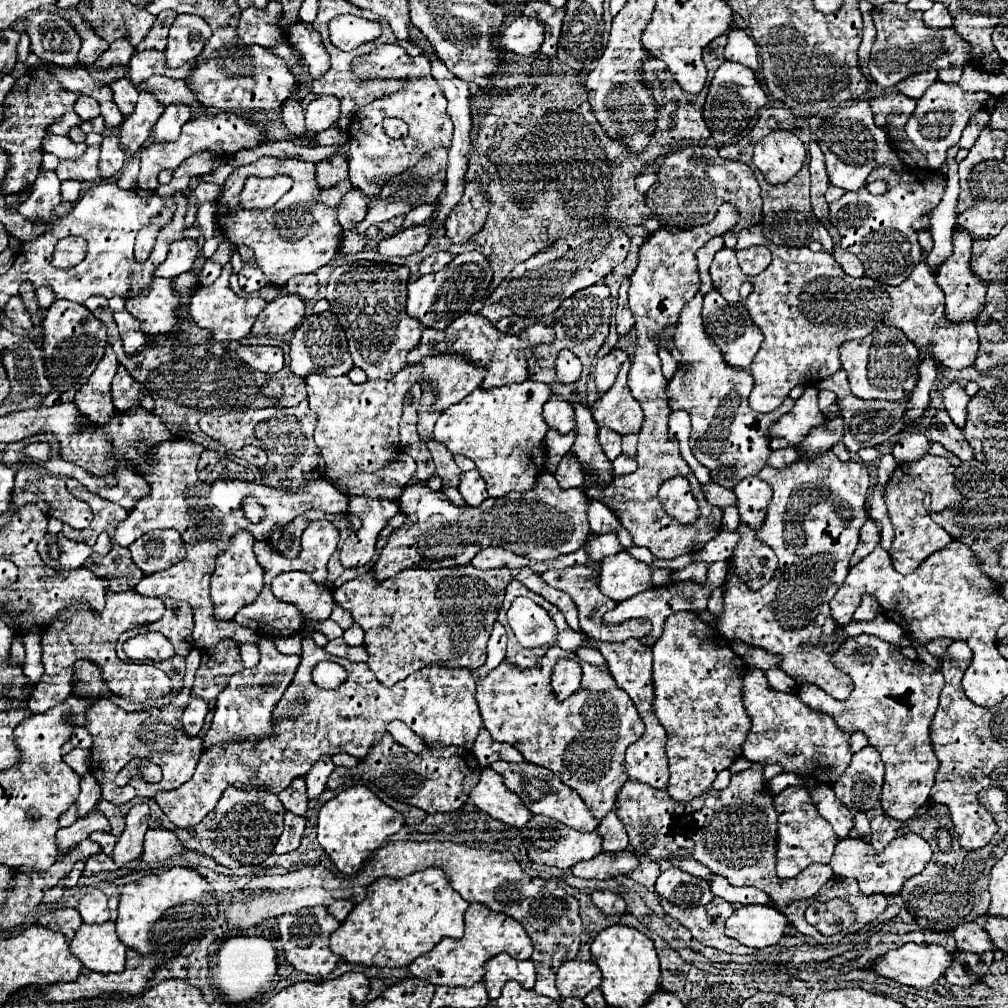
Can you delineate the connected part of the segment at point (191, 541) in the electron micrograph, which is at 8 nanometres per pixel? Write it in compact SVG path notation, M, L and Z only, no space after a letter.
M165 440L151 446L147 450L151 464L135 466L151 490L147 496L137 500L135 508L115 528L115 542L119 546L129 546L133 540L155 528L175 528L183 536L187 556L175 566L144 576L135 590L143 596L169 596L189 602L195 616L193 638L199 650L219 642L219 638L233 638L239 644L259 642L259 636L253 630L239 626L235 620L215 622L211 618L209 576L211 570L215 570L215 550L223 550L223 546L227 546L227 538L235 534L235 530L251 530L255 540L267 540L271 526L285 526L305 510L315 508L329 514L347 512L347 496L339 494L339 490L335 490L335 486L325 478L309 482L303 490L275 490L240 480L217 480L212 486L199 482L197 462L203 450L205 448L193 440Z

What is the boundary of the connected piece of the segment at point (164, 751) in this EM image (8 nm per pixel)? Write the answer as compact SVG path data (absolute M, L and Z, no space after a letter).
M183 686L171 700L171 704L157 708L157 710L139 710L139 712L125 712L123 708L115 706L109 698L99 698L95 702L95 706L91 706L91 710L87 710L87 730L93 734L93 748L91 748L91 774L95 776L95 780L99 782L99 786L105 792L105 798L109 794L109 790L113 792L115 786L115 776L117 772L131 760L131 758L147 758L153 764L161 766L163 770L163 790L175 790L181 784L185 784L191 774L195 772L195 766L199 762L199 756L203 752L203 740L201 738L193 738L189 736L183 726L181 726L181 712L187 706L191 696L189 686Z

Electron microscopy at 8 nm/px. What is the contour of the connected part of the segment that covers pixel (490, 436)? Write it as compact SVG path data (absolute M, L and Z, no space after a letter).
M529 378L525 382L505 384L497 388L475 388L469 396L465 396L459 404L447 408L433 430L433 436L437 442L447 446L449 452L459 452L467 458L471 458L481 472L483 480L487 482L487 492L493 498L499 498L499 494L507 494L511 490L523 492L529 490L535 482L535 474L541 474L545 470L543 458L545 458L545 444L543 438L547 434L547 428L543 426L541 408L551 396L551 386L545 382L531 382Z

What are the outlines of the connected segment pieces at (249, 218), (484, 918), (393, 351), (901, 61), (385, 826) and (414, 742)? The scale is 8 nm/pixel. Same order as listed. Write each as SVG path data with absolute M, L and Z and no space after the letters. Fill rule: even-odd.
M259 158L253 164L235 168L225 180L221 194L215 198L217 224L233 244L245 244L255 252L257 264L269 282L283 286L295 274L315 272L317 268L329 264L339 250L341 226L337 220L337 208L325 208L317 202L319 186L315 184L315 164L297 158ZM287 174L295 178L291 190L267 210L245 210L239 204L239 194L247 176L277 176ZM321 208L321 210L309 210Z
M473 902L465 912L465 936L463 938L443 938L429 952L429 958L427 958L427 954L419 956L409 966L409 970L413 972L413 976L417 976L425 982L431 982L431 984L473 986L485 974L483 964L501 952L509 952L517 960L527 960L527 958L531 958L533 946L531 946L527 932L515 918L501 914L501 912L493 912L485 904Z
M349 262L333 270L327 284L329 310L339 318L349 340L349 354L369 380L387 380L407 364L407 352L419 342L421 322L407 314L407 282L409 268L383 262Z
M887 2L871 10L873 24L877 28L875 44L869 56L869 74L881 86L895 86L911 74L925 70L957 68L971 62L971 46L953 28L927 28L923 24L923 12L907 10L905 4Z
M351 786L341 790L335 798L325 802L319 810L317 820L317 840L333 864L343 874L357 874L367 858L395 832L401 830L405 824L401 812L389 808L381 802L367 786Z
M391 722L389 724L389 734L399 742L403 744L405 748L409 748L411 752L419 754L419 750L427 750L429 746L425 744L423 738L417 738L407 726L403 726L403 722Z

